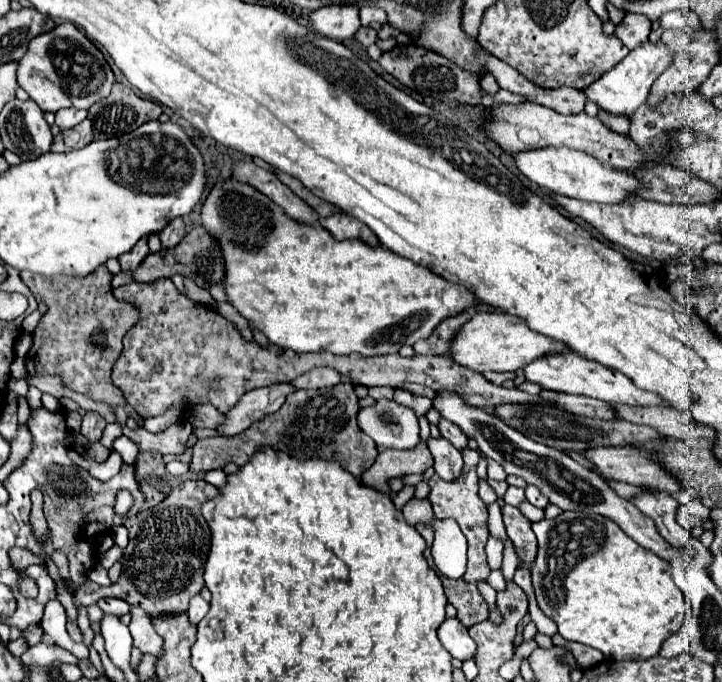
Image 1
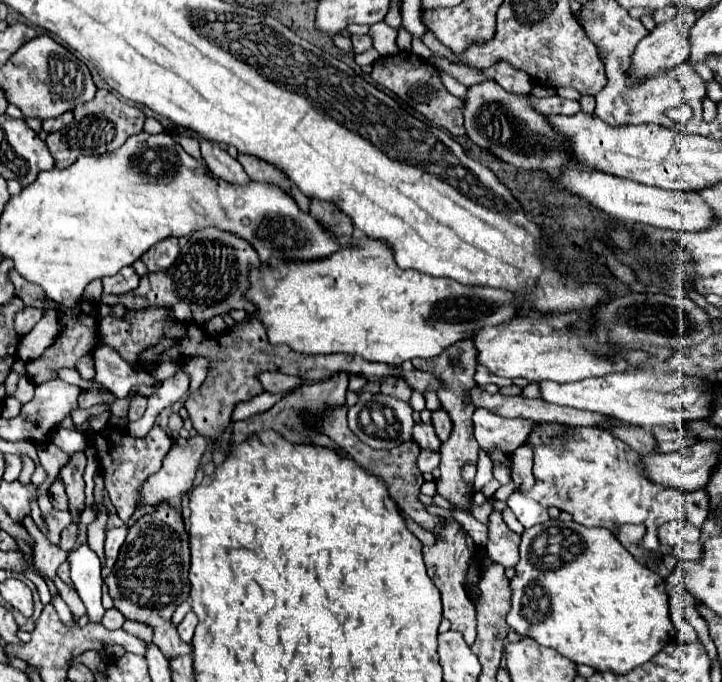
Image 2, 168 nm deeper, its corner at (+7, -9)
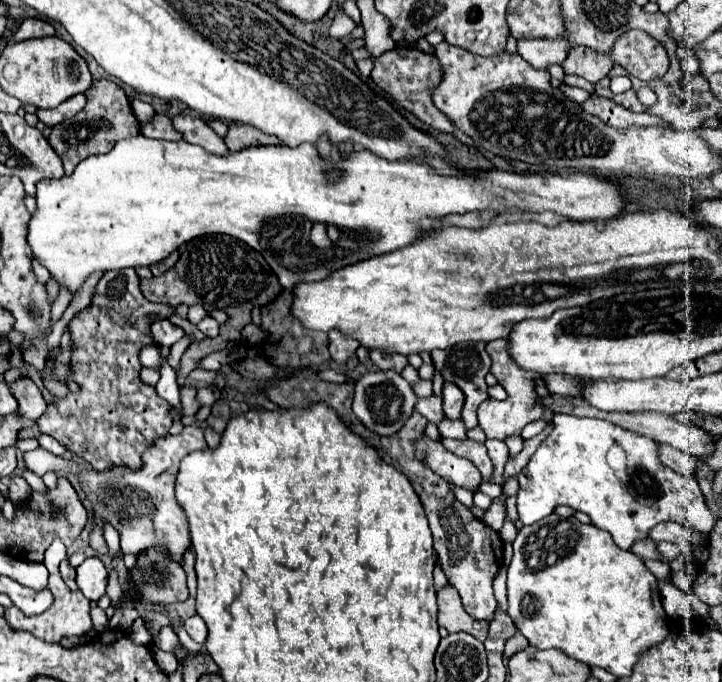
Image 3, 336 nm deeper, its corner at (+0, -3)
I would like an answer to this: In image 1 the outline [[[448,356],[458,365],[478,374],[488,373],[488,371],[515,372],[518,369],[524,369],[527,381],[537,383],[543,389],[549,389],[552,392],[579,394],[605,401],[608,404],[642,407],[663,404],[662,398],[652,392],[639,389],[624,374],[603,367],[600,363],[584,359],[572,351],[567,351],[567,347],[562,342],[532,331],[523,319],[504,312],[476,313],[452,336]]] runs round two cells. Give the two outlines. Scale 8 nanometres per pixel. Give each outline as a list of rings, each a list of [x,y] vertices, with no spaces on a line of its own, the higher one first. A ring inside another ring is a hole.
[[[482,311],[476,313],[466,324],[462,324],[452,336],[448,356],[452,361],[470,369],[470,372],[484,374],[489,372],[517,371],[528,366],[538,357],[547,353],[565,352],[562,342],[554,341],[537,331],[532,331],[523,319],[504,312]]]
[[[572,351],[547,353],[523,367],[523,369],[527,381],[537,383],[543,389],[549,389],[552,392],[593,397],[593,399],[599,399],[599,401],[605,401],[608,404],[627,404],[642,407],[663,404],[662,398],[657,397],[652,392],[639,389],[624,374],[603,367],[600,363],[584,359],[584,357]]]

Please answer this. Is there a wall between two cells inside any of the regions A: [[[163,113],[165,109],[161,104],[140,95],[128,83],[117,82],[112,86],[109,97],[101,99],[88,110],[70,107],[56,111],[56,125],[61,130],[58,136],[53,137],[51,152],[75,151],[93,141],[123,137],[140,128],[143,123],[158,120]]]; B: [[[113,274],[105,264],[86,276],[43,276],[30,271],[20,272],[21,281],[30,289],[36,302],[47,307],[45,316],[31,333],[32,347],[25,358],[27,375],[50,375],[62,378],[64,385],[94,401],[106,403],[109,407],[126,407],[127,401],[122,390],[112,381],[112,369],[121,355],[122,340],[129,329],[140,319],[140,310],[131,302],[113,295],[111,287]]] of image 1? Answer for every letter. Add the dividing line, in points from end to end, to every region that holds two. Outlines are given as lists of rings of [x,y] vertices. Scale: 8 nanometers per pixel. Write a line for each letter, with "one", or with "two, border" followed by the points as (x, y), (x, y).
A: two, border (87, 110), (86, 115), (80, 122), (72, 128), (61, 130)
B: one

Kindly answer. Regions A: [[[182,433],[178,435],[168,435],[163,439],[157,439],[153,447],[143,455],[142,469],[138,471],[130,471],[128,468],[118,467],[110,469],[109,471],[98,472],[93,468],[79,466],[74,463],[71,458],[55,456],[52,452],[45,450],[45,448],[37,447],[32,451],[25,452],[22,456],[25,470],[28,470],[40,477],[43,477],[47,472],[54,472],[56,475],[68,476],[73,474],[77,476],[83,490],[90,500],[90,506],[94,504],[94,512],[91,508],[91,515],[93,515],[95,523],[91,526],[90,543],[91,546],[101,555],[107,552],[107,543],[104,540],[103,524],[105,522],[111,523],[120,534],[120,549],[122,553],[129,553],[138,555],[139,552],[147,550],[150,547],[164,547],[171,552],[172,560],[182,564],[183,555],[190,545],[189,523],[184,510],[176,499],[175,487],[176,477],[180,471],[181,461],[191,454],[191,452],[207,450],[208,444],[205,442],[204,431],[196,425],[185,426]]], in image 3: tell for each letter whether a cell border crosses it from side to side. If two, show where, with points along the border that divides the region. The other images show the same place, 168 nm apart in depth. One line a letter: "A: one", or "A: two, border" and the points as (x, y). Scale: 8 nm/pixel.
A: one

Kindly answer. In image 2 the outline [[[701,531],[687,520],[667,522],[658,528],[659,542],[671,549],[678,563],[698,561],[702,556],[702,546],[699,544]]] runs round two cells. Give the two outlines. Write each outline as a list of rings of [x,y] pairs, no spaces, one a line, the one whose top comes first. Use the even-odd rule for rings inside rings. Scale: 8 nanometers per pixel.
[[[687,520],[667,522],[658,528],[659,542],[671,550],[685,543],[699,543],[701,531]]]
[[[685,543],[680,546],[676,546],[672,549],[672,555],[676,557],[678,563],[682,564],[682,562],[687,561],[698,561],[698,559],[702,556],[703,550],[702,546],[699,543]]]

